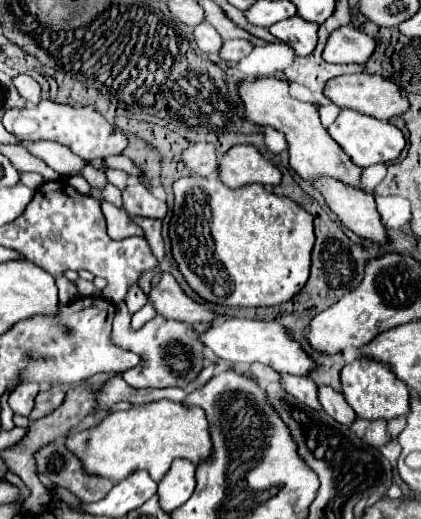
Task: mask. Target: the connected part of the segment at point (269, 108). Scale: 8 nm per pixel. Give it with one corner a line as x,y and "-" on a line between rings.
259,77
253,81
239,81
237,95
243,101
243,117
257,127
273,127
281,131
289,143
289,165
305,179
313,181
315,175
335,177
347,185
361,187
361,169
351,163
345,151
329,137
327,129
321,125
317,107
311,103
303,103
289,95
289,83
275,77

